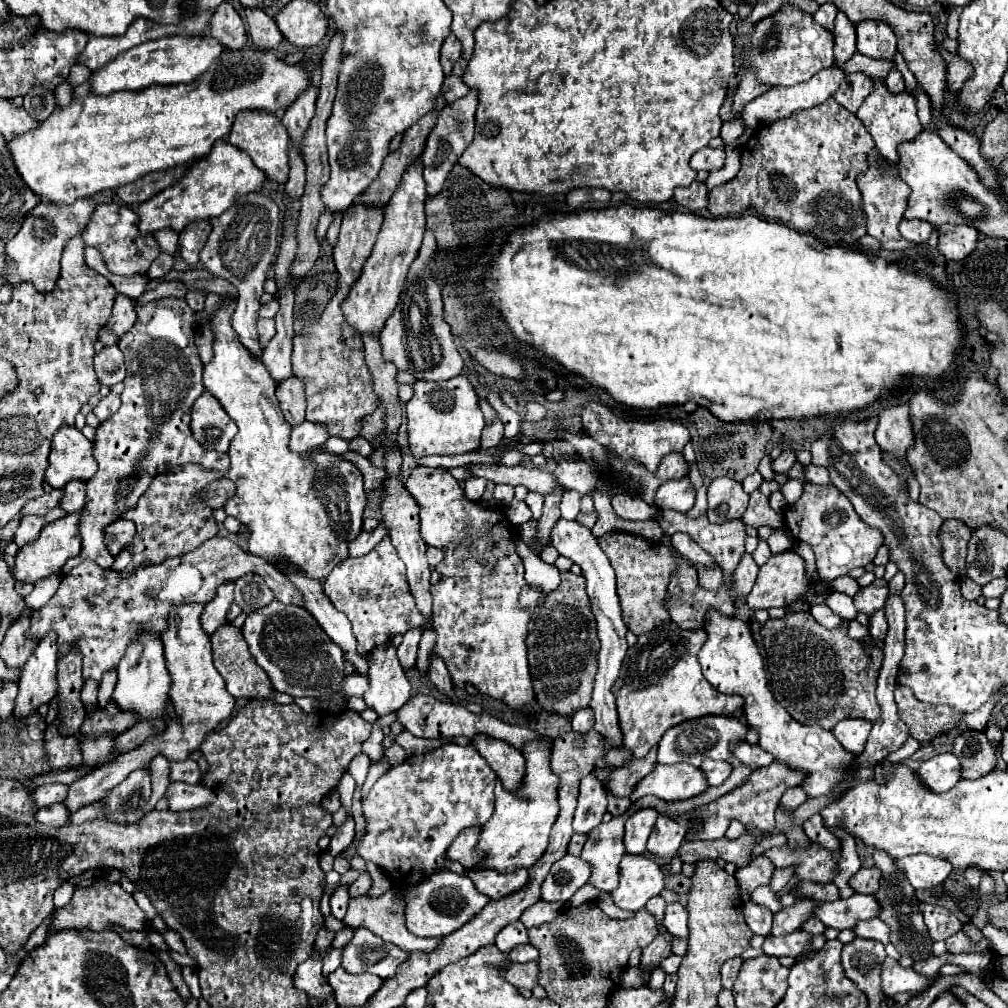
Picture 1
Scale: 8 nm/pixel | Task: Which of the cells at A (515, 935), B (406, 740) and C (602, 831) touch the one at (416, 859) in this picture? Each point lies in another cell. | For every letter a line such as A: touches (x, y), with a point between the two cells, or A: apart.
A: apart
B: touches (428, 751)
C: apart

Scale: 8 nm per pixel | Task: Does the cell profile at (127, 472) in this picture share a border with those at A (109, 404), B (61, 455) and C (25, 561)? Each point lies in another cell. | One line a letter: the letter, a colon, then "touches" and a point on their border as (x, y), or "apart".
A: touches (115, 411)
B: touches (94, 459)
C: touches (81, 542)

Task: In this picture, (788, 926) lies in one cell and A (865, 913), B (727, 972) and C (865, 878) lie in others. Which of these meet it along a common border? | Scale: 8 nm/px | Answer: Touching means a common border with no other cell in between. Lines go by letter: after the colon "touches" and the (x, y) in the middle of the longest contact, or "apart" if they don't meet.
A: touches (813, 908)
B: apart
C: apart

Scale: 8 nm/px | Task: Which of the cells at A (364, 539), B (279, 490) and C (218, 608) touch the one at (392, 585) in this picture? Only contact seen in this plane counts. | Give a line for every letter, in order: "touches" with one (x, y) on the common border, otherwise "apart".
A: touches (371, 549)
B: touches (334, 568)
C: apart

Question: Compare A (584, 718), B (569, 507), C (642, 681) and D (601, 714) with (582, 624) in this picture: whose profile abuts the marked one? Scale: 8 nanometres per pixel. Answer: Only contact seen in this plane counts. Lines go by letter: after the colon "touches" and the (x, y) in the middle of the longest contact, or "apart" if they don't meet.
A: touches (580, 709)
B: apart
C: apart
D: touches (597, 636)

